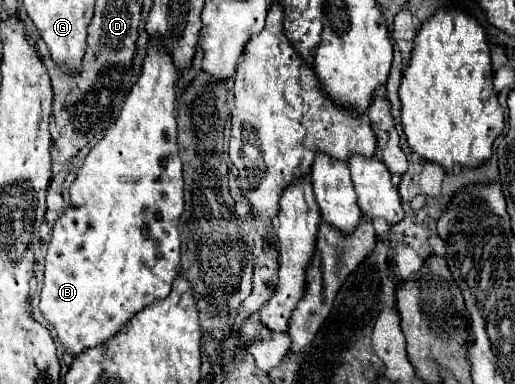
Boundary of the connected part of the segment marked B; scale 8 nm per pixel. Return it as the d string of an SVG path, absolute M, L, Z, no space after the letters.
M152 38L148 42L148 56L144 58L144 68L142 74L138 78L138 82L134 84L118 120L114 122L114 126L104 134L104 138L90 150L90 154L86 156L86 160L82 162L76 180L70 186L70 206L64 210L64 214L56 220L52 236L50 236L50 244L48 244L48 252L46 252L46 262L44 262L44 288L42 288L42 300L40 300L40 312L42 316L54 326L56 336L60 340L60 344L64 346L64 350L70 356L78 356L80 352L94 348L110 338L114 338L118 332L122 332L122 328L126 328L126 324L148 304L152 304L154 300L166 298L172 290L174 280L180 274L180 232L178 232L178 220L180 214L184 212L184 184L182 184L182 162L178 156L178 148L176 148L176 108L174 108L174 100L176 100L176 70L172 64L172 58L164 52L164 48L158 44L156 38Z

